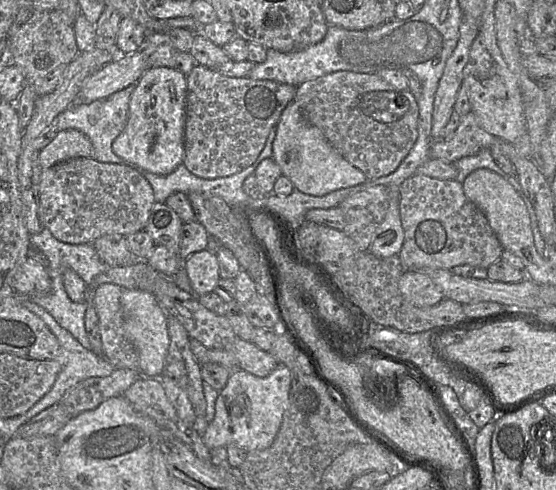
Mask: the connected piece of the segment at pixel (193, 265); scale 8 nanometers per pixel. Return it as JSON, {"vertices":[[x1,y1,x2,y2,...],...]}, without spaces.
{"vertices":[[207,250,195,252,183,261,191,291,197,298,213,292,219,279,219,265,215,252]]}

